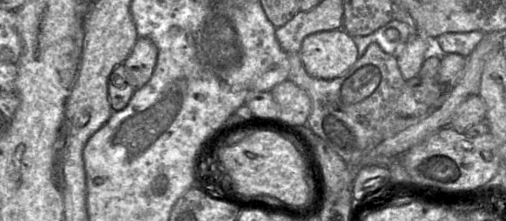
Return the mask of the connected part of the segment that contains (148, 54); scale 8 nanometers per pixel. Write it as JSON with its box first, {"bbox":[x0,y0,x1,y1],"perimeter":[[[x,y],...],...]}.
{"bbox":[123,37,158,90],"perimeter":[[[138,37],[129,56],[123,62],[129,73],[129,81],[135,90],[142,88],[151,78],[158,50],[154,42],[148,38]]]}

